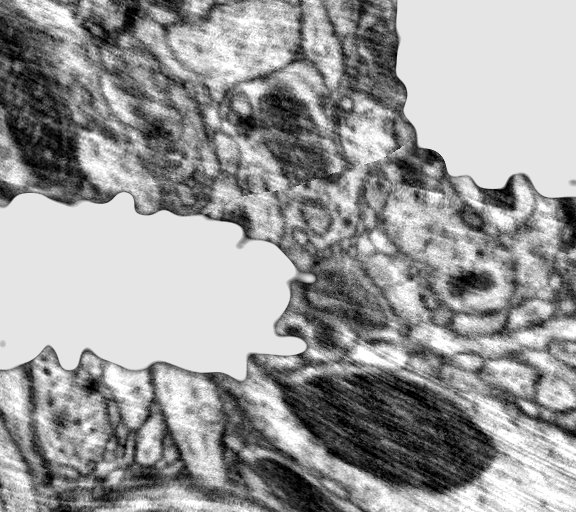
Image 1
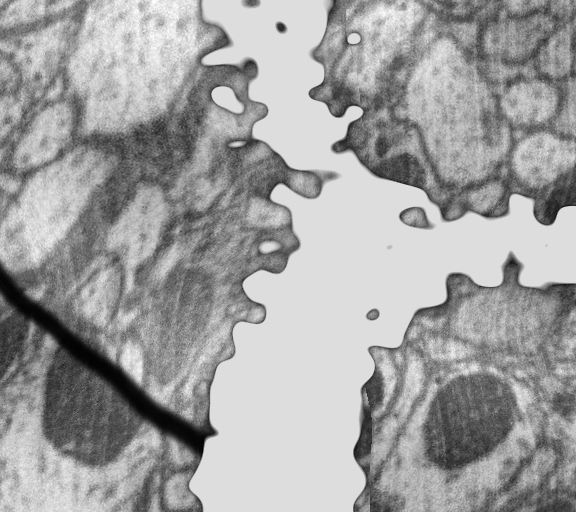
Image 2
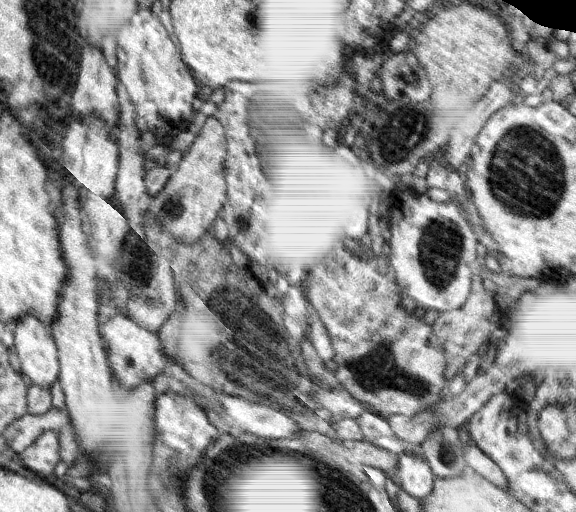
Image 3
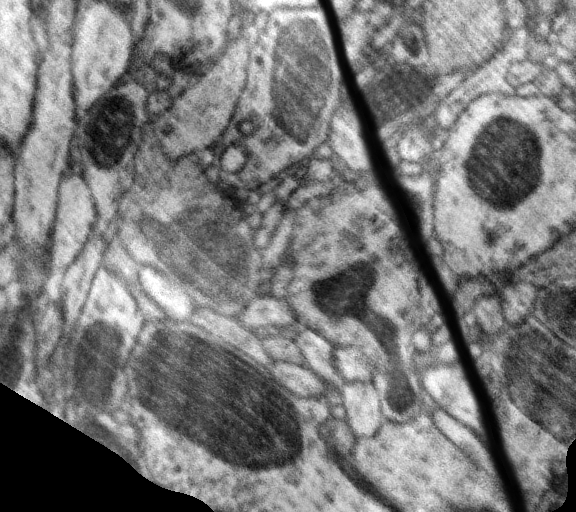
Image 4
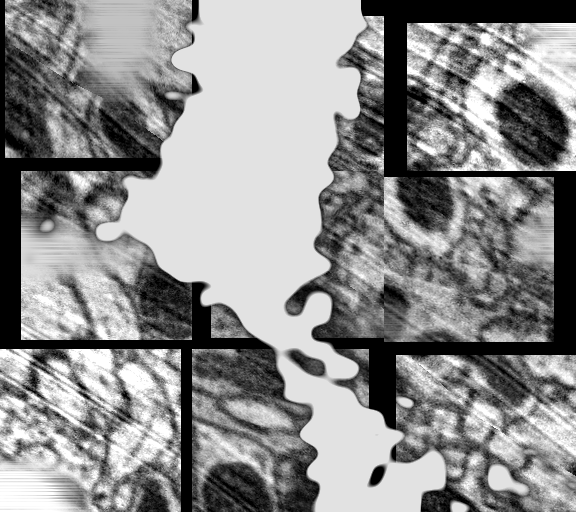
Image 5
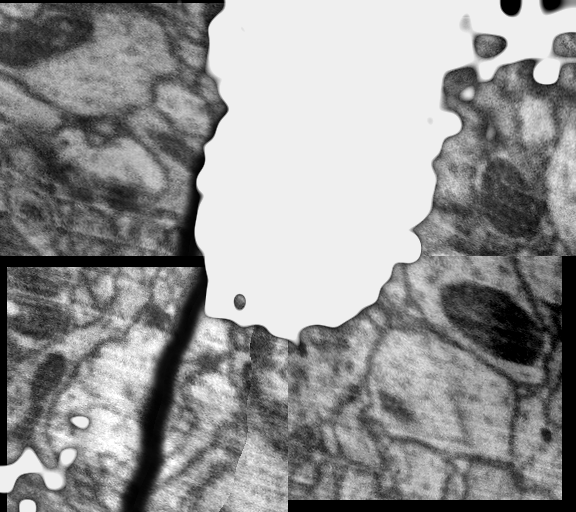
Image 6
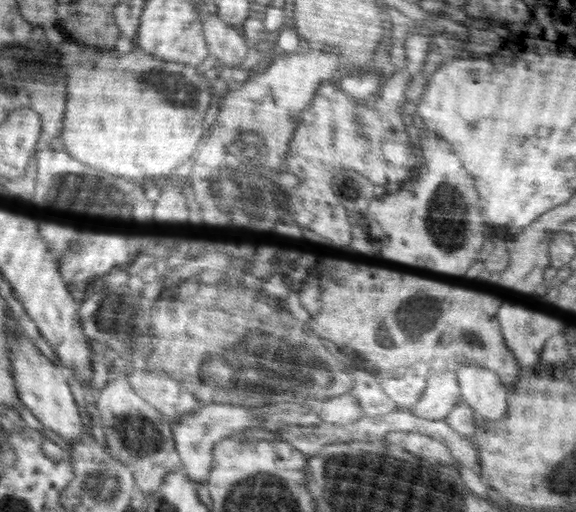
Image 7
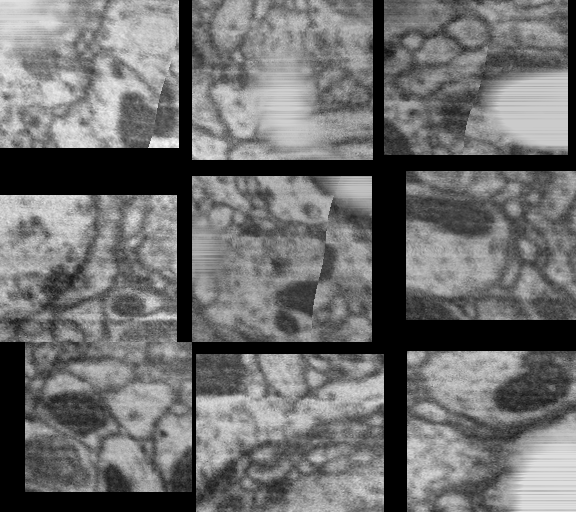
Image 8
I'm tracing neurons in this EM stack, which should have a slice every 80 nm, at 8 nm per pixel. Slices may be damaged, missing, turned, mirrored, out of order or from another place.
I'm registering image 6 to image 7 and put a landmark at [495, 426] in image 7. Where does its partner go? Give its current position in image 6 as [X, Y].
[174, 86]

